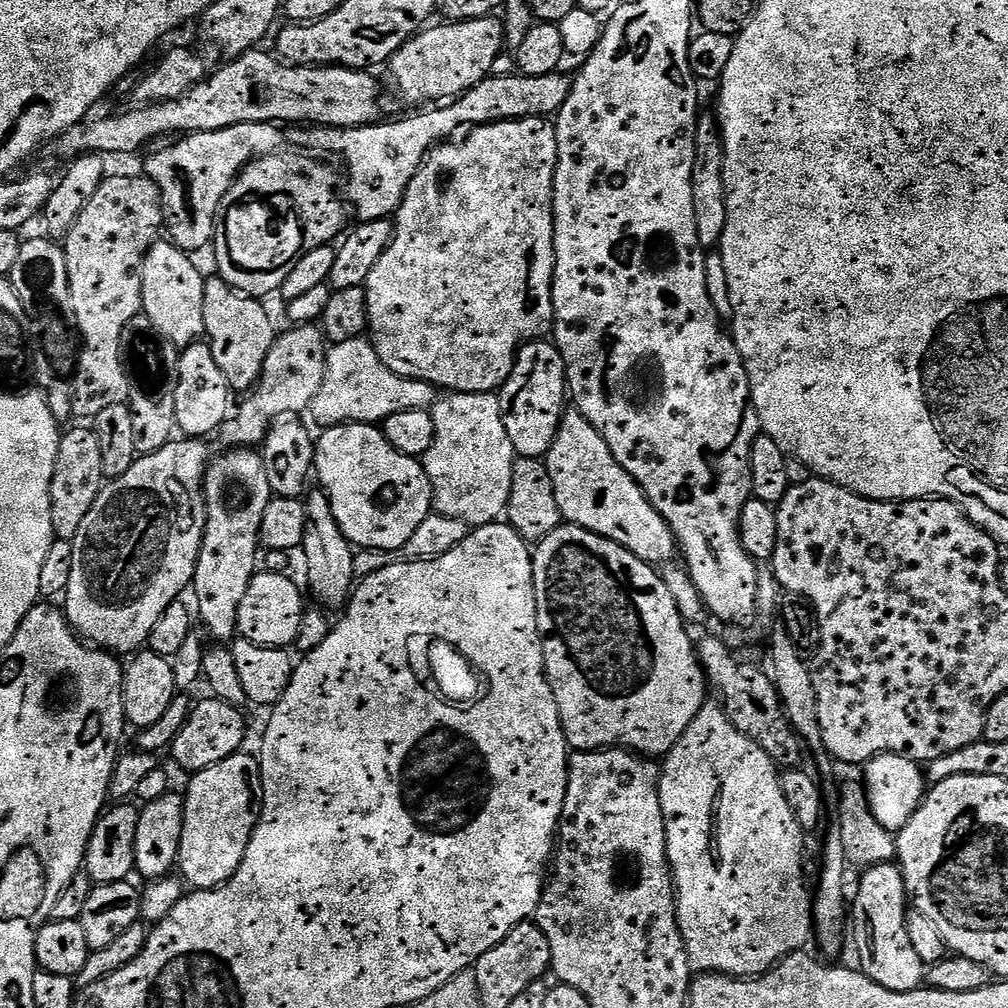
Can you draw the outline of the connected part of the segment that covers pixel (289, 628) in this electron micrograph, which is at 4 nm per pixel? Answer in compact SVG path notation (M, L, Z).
M260 570L253 576L250 586L246 590L246 598L242 598L242 606L238 606L236 630L243 639L254 642L258 646L287 649L289 646L295 645L305 611L306 605L304 605L303 598L300 597L300 588L288 577L288 574Z

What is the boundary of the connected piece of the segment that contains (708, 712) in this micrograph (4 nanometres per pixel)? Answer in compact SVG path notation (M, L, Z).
M705 706L690 722L686 734L663 757L660 770L660 805L666 822L666 846L668 847L668 864L672 868L672 883L676 886L676 921L680 927L682 938L686 942L688 961L697 973L719 972L725 976L760 976L772 965L784 959L791 952L801 951L804 944L813 939L812 896L810 888L804 885L804 839L806 833L798 826L794 814L790 814L790 805L782 794L778 765L753 740L748 740L728 721L723 707Z

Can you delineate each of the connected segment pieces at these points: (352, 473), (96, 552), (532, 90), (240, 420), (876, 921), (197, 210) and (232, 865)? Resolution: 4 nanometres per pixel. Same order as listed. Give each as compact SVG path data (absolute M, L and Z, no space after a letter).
M339 424L325 428L319 434L321 436L315 441L314 476L320 479L319 487L328 496L342 534L357 549L377 548L399 553L434 508L432 487L424 473L423 463L417 457L394 450L375 424Z
M173 438L162 450L143 453L126 474L105 483L94 506L90 506L90 514L78 526L78 534L71 541L74 567L62 611L72 631L89 645L113 654L132 654L143 649L166 606L181 599L184 588L186 592L191 585L206 526L206 506L198 499L210 460L204 444L207 443L200 438Z
M559 71L551 72L548 76L496 75L489 75L487 80L463 96L443 106L433 107L436 108L433 112L424 112L421 116L408 116L405 120L392 120L389 124L365 124L363 128L313 127L309 131L312 133L308 136L307 147L316 154L333 152L344 159L348 167L346 200L357 221L389 219L399 210L410 182L424 165L424 157L441 142L447 141L451 137L448 135L459 124L479 126L492 124L495 120L521 120L527 116L551 117L566 102L573 82L571 75L560 76Z
M302 324L289 327L289 332L281 331L272 343L270 354L266 354L264 372L260 375L258 387L247 397L248 400L240 408L240 413L225 420L222 429L225 445L228 446L260 446L268 437L268 429L277 423L285 414L307 413L311 409L318 390L322 390L322 378L326 378L326 358L328 357L329 345L324 338L323 328L316 324Z
M895 863L874 865L863 873L860 885L855 885L854 899L850 904L850 928L856 931L856 952L860 955L858 967L865 972L878 986L886 986L886 990L914 990L921 987L926 980L926 966L918 953L914 951L914 942L910 942L910 930L908 929L908 913L910 897L908 888L904 884L904 875Z
M275 123L270 124L235 124L213 132L189 132L173 139L165 148L160 148L142 168L143 175L155 184L159 192L162 224L166 229L167 239L189 254L196 254L199 248L213 243L216 234L216 218L220 214L222 198L230 190L230 186L253 160L268 156L271 152L281 151L284 136L279 132Z
M244 750L235 752L230 758L195 773L189 779L192 781L188 784L188 792L183 793L184 821L176 868L183 883L193 889L220 888L235 874L238 866L242 866L242 858L246 858L246 846L250 846L250 838L260 821L260 808L264 805L259 759L246 753Z

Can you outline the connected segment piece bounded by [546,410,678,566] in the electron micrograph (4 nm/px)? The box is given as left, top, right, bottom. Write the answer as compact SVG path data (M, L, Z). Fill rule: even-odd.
M565 411L546 463L550 470L550 482L554 482L558 510L567 523L621 544L630 550L630 554L653 566L670 564L677 559L678 545L670 526L662 514L654 510L635 478L616 461L602 434L594 430L592 423L581 412Z

